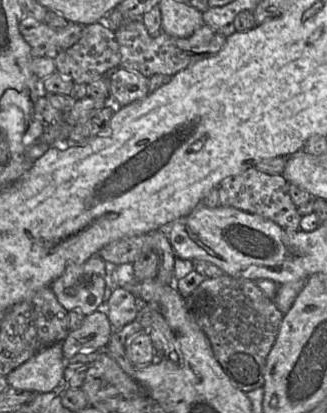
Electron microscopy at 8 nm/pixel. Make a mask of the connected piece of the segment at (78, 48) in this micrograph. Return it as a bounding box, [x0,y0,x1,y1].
[54,21,120,84]

